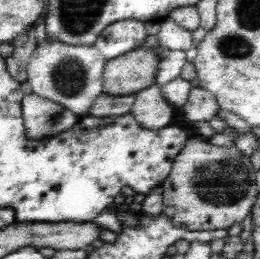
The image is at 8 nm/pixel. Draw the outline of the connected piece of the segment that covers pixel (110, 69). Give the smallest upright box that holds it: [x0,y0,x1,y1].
[103,46,159,96]

